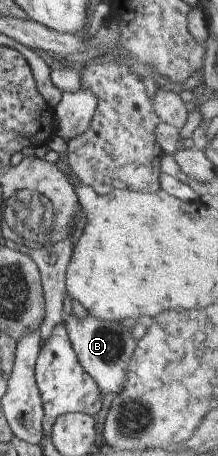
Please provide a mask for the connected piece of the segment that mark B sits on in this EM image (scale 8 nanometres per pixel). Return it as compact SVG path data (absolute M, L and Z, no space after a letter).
M72 314L64 316L63 323L76 359L82 371L92 379L92 383L96 383L96 391L100 393L100 397L108 393L115 393L115 395L120 393L124 387L124 377L136 345L131 331L126 329L122 322L101 321L88 314L82 319Z

